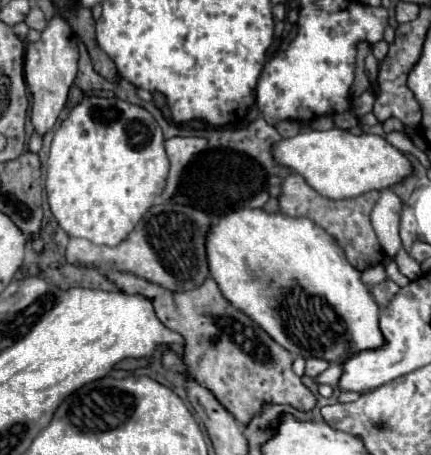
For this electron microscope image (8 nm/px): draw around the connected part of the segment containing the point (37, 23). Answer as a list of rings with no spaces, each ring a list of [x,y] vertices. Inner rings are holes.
[[[34,7],[34,9],[30,11],[30,15],[26,17],[26,25],[28,25],[30,29],[42,31],[42,29],[46,27],[46,19],[44,19],[44,13],[42,13],[38,7]]]

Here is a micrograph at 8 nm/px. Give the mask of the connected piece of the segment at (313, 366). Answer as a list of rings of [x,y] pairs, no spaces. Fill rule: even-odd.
[[[310,357],[310,359],[306,359],[306,375],[316,377],[316,375],[320,375],[320,373],[322,373],[322,371],[324,371],[328,365],[330,365],[330,361]]]

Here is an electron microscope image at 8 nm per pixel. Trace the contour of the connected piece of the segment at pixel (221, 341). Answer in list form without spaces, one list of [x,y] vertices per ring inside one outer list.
[[[110,271],[106,277],[120,291],[140,293],[154,303],[158,319],[168,329],[178,331],[186,341],[182,361],[188,373],[194,375],[194,379],[242,425],[248,425],[250,419],[258,417],[264,403],[292,405],[298,411],[310,411],[316,407],[316,395],[292,371],[292,353],[278,345],[250,317],[234,309],[222,297],[212,279],[206,279],[196,289],[174,293],[128,271]]]

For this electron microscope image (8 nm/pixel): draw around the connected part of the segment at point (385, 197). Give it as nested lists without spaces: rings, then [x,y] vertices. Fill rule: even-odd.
[[[384,189],[380,193],[380,199],[378,199],[370,219],[372,219],[372,227],[378,235],[382,249],[390,257],[394,257],[398,253],[398,249],[402,247],[402,241],[400,241],[400,235],[398,235],[400,213],[402,213],[402,201],[398,199],[398,195],[394,191]]]

